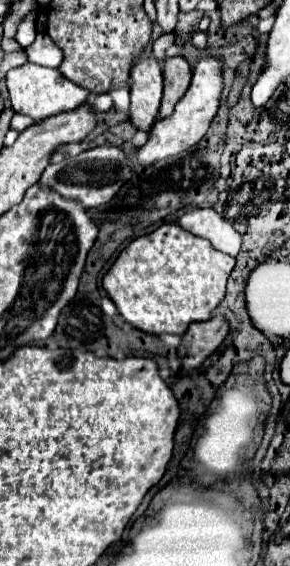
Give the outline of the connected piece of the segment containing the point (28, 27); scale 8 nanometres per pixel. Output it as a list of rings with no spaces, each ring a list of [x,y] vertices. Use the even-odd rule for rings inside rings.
[[[26,17],[18,27],[16,41],[20,43],[20,47],[26,49],[34,43],[34,37],[36,37],[36,21],[34,21],[34,17]]]

